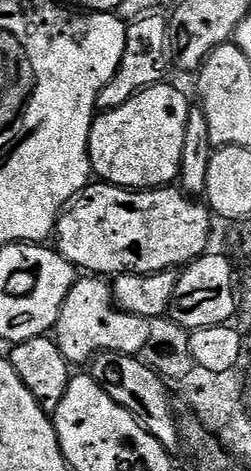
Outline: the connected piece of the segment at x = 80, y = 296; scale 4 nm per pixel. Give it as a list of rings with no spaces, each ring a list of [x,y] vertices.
[[[88,274],[77,279],[70,294],[66,294],[66,302],[62,302],[62,310],[58,314],[54,339],[58,350],[62,350],[62,358],[66,358],[69,365],[87,365],[99,352],[139,357],[149,341],[150,326],[151,320],[144,316],[135,316],[117,308],[107,279]]]

